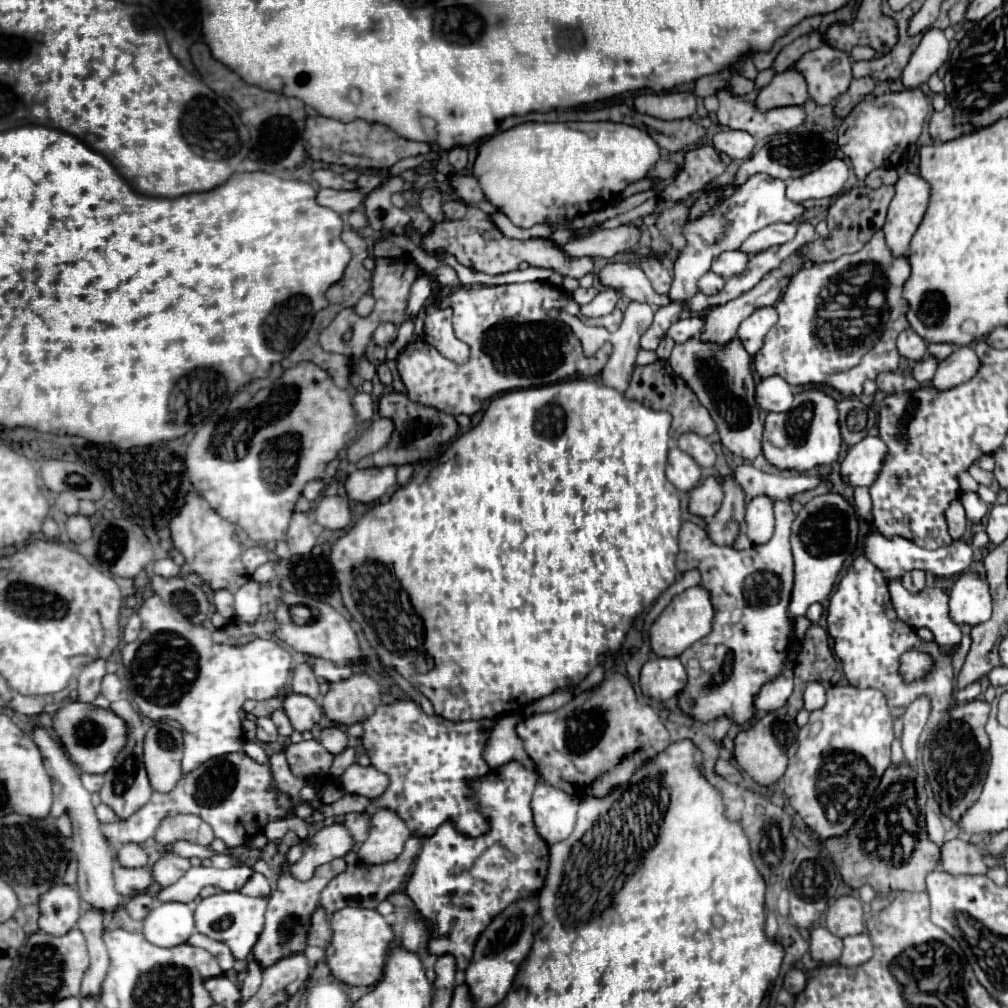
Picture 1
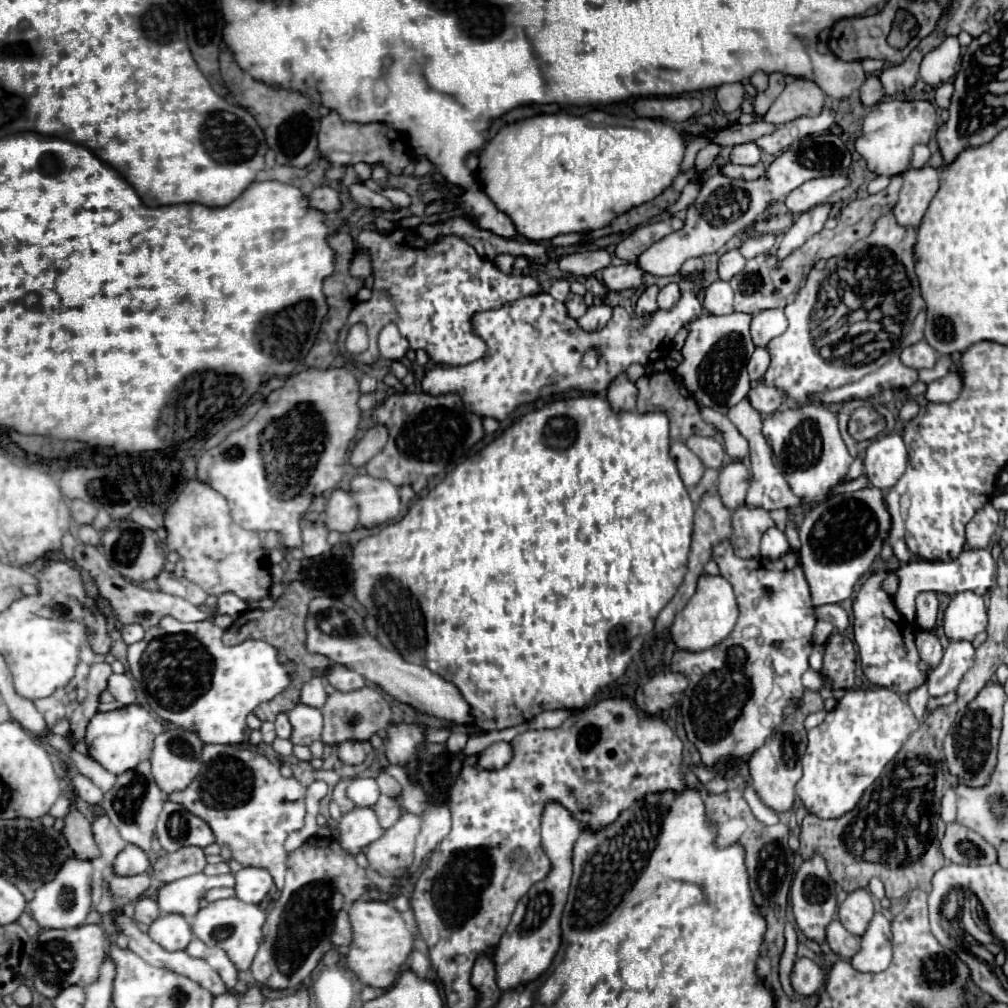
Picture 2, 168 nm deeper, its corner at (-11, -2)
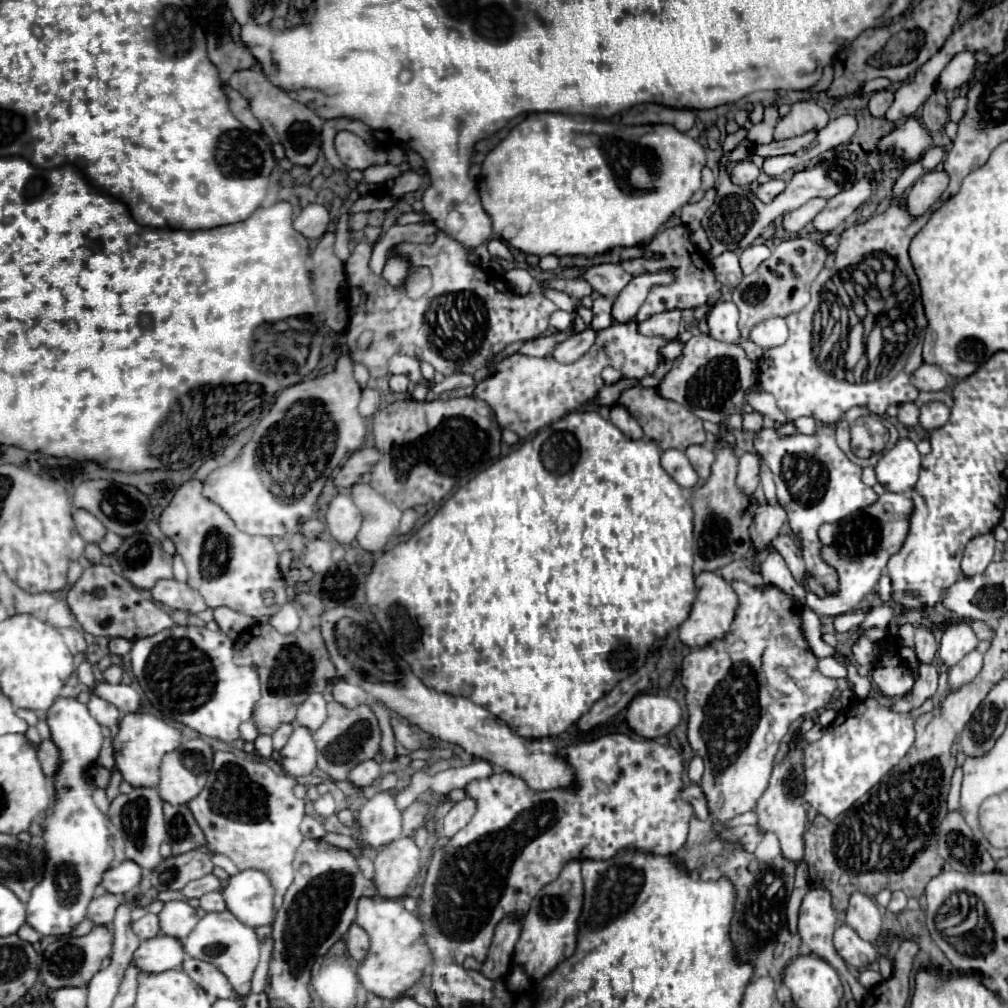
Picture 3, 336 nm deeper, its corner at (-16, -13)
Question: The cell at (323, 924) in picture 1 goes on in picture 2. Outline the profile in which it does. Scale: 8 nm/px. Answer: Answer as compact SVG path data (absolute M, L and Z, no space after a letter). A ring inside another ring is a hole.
M339 911L331 941L335 947L345 947L351 943L351 939L353 939L353 931L351 931L351 923L349 923L349 915L347 915L347 911Z

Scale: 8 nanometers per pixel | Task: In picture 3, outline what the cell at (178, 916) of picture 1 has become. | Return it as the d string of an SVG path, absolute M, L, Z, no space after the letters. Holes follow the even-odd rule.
M160 934L160 936L150 938L140 944L140 948L136 950L134 962L140 970L164 972L164 970L180 968L184 956L186 956L186 952L178 938Z

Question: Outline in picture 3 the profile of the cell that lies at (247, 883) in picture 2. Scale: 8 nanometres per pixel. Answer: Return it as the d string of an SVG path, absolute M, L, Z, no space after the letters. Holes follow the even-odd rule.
M244 870L230 876L228 886L222 890L226 906L244 924L258 928L272 924L274 886L260 870Z

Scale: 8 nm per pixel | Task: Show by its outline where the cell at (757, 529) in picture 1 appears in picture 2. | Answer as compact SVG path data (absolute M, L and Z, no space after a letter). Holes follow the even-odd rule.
M777 527L769 529L763 535L763 539L761 539L761 557L765 557L765 559L779 559L787 551L789 551L789 543L787 543L785 535Z

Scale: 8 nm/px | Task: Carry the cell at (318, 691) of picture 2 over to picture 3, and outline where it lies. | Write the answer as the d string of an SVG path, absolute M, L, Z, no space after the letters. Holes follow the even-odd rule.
M320 692L308 694L308 698L300 704L300 710L296 714L294 724L308 726L312 732L316 732L326 720L326 700Z

